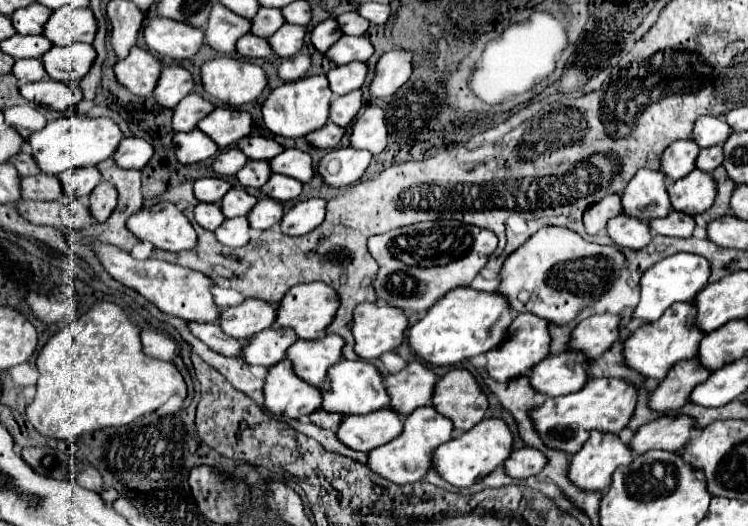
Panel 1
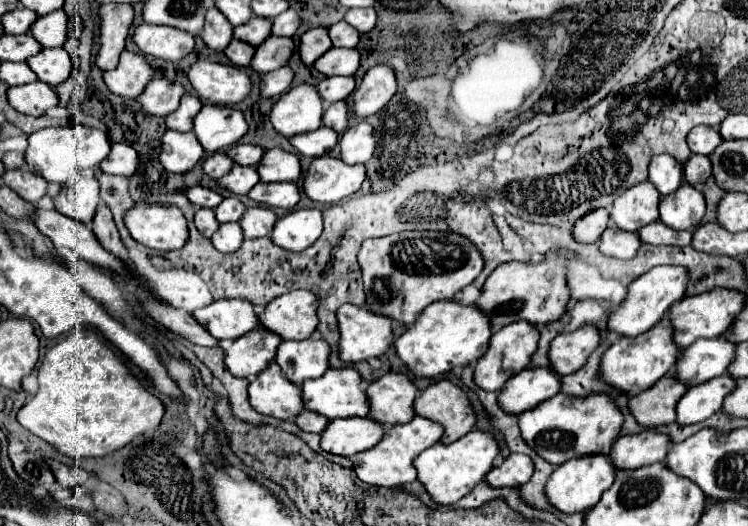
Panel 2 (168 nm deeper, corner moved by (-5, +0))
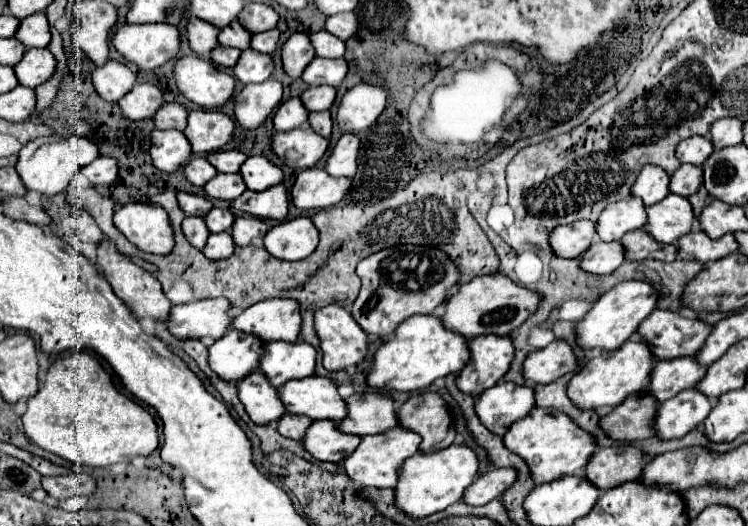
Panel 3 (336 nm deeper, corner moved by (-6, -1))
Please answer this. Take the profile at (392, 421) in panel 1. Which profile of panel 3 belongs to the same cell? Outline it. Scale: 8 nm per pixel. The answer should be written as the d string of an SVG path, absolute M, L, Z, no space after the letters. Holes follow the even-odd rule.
M314 421L302 441L314 459L340 463L356 449L356 445L360 445L360 439L362 437L358 435L336 431L336 421Z

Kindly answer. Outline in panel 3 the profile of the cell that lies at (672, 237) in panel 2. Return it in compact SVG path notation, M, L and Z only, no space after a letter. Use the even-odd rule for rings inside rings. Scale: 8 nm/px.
M636 229L630 231L628 235L622 237L622 245L626 249L626 259L628 261L642 261L642 259L660 259L660 261L674 261L678 255L678 247L676 243L656 243L656 239L652 239L652 235L648 235L648 231L644 229Z

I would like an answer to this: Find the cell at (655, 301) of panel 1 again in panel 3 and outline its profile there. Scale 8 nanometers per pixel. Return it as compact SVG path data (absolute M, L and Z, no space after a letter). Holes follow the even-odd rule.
M624 281L624 283L618 283L616 287L606 291L594 303L594 307L588 311L588 315L576 325L578 345L584 347L584 349L602 347L606 351L622 347L636 333L636 327L640 327L640 323L656 309L658 299L660 299L658 291L648 281Z

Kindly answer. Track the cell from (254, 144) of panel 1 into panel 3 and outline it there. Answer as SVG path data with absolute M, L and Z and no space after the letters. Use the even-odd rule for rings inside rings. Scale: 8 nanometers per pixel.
M216 151L216 153L208 155L208 161L220 173L238 173L246 159L248 159L248 155L244 155L240 151Z

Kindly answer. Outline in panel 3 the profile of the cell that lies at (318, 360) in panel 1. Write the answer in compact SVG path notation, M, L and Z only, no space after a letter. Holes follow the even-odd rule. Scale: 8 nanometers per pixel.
M296 341L296 343L268 343L266 355L260 361L260 371L268 377L268 381L274 387L282 387L290 379L304 379L308 375L314 375L316 371L316 349L310 343Z

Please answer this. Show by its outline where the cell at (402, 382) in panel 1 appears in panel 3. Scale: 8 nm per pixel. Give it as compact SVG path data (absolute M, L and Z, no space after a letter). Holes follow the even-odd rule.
M370 391L364 395L352 395L346 399L348 415L338 423L344 433L352 435L376 435L398 425L396 403L390 395Z

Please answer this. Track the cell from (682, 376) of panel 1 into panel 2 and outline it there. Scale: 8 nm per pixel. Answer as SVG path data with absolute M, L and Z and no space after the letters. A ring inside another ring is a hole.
M663 376L655 386L629 398L629 412L643 428L671 424L675 420L675 402L685 390L687 386L679 386L675 378Z

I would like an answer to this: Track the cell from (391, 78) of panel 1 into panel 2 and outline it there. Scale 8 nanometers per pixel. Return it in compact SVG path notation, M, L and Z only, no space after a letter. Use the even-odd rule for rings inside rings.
M373 66L351 94L351 112L357 118L367 118L379 112L397 92L397 80L389 66Z

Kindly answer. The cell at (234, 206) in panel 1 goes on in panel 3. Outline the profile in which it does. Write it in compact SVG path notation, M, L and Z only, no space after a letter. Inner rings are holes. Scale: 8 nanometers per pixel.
M212 209L206 215L206 225L210 229L210 233L222 233L222 231L230 231L234 223L234 215L228 209Z

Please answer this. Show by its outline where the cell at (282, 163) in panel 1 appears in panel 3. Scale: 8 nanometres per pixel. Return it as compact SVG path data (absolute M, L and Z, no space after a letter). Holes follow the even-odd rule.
M264 155L248 157L244 161L240 173L250 191L266 191L268 187L282 183L282 179L284 179L284 171Z

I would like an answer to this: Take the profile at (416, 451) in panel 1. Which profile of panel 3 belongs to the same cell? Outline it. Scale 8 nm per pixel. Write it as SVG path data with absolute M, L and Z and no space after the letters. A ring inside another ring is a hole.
M394 427L386 433L366 435L362 437L362 443L356 447L356 451L344 459L344 469L362 487L394 487L404 459L420 451L420 441L420 435L408 431L406 427Z

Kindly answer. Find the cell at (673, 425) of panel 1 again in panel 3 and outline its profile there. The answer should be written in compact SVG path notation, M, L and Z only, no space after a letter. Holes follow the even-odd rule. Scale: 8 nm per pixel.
M614 445L596 451L588 465L586 477L602 491L626 481L634 481L642 475L646 455L634 445Z

